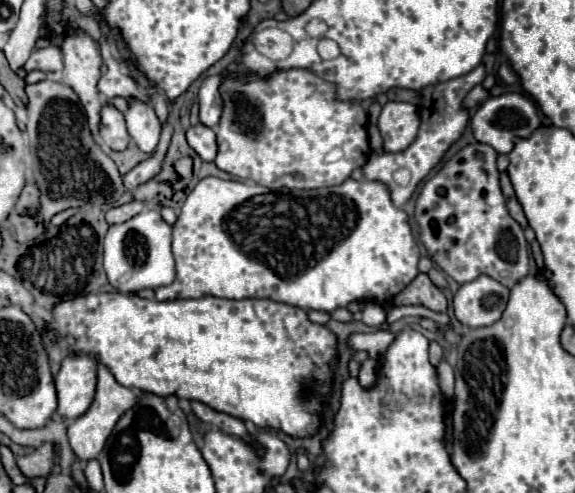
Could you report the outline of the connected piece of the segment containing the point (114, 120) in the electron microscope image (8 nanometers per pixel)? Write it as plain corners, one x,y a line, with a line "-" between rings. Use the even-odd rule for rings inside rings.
105,104
101,110
99,134
111,150
125,150
131,142
131,136
127,134
125,126
125,116
111,104

